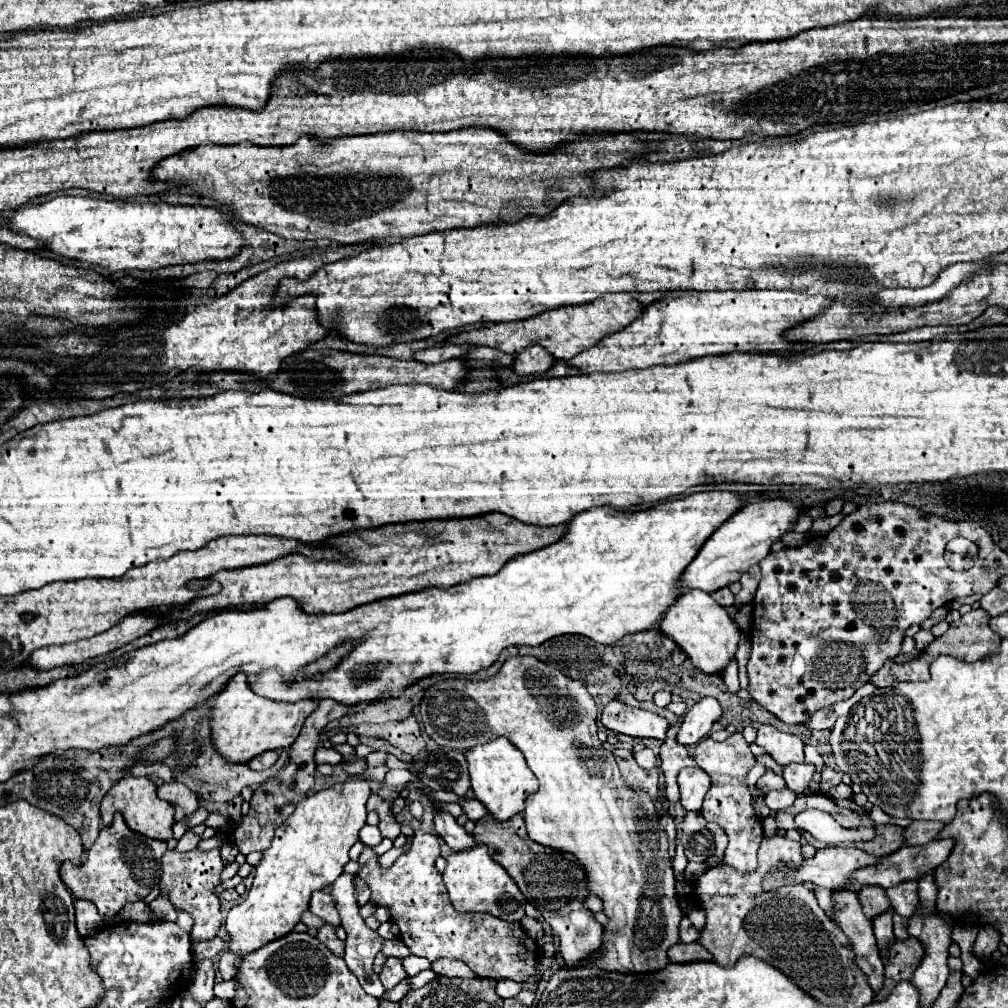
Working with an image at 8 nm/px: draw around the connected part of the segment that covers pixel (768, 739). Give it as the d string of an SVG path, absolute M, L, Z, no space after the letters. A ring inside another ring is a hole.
M761 725L757 731L759 747L765 749L781 767L789 763L801 763L803 761L803 741L795 735L781 733L771 725Z

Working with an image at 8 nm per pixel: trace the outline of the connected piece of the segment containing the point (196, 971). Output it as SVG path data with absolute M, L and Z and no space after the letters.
M209 959L207 961L197 961L195 967L193 967L191 981L189 981L189 993L197 1003L205 1005L215 997L215 993L213 993L215 981L213 979L215 979L213 963Z

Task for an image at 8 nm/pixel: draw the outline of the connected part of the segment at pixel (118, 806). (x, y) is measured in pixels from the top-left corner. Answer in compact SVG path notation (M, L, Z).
M125 777L121 779L119 783L115 783L109 793L105 795L103 803L101 803L101 819L103 819L103 825L111 825L113 821L113 815L115 813L121 813L125 823L129 825L129 829L145 835L145 837L151 837L151 839L161 839L161 841L169 841L173 837L173 815L175 815L175 809L171 803L167 801L161 801L155 793L155 783L147 777Z

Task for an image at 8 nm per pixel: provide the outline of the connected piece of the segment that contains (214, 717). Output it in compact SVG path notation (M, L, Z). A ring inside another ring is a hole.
M243 673L233 677L225 691L211 699L211 741L227 763L249 763L255 755L269 749L291 747L299 737L305 719L317 709L317 701L305 699L299 703L277 703L253 695Z

